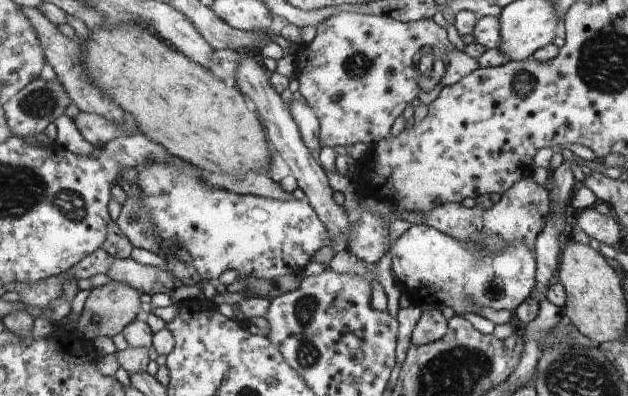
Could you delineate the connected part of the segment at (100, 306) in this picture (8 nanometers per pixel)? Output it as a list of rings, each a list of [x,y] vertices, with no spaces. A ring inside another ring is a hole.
[[[117,281],[93,288],[85,301],[75,332],[85,340],[122,333],[130,323],[134,322],[134,318],[140,312],[140,295],[141,293],[130,285]]]

